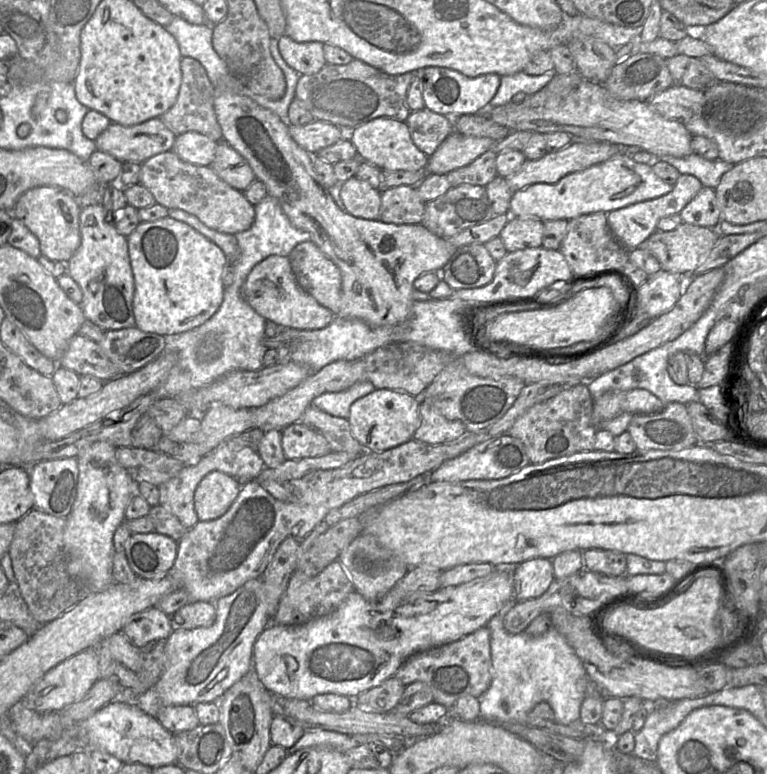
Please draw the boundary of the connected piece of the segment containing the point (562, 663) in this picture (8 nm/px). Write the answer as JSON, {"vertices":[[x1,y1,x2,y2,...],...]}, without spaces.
{"vertices":[[499,613,486,625,490,631,492,659,492,678,489,688,478,697,480,703,480,720,505,724,525,724,528,714,540,702,547,702,552,707,558,723,568,725,580,719,581,705,587,697,589,677,566,639,554,628,540,637,532,637,525,631,510,634,504,628,504,615]]}

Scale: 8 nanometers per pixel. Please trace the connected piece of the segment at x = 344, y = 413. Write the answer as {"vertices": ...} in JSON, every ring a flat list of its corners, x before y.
{"vertices":[[360,381,340,392,323,393,313,400,312,405,331,416,347,419,351,405,374,390,371,382]]}

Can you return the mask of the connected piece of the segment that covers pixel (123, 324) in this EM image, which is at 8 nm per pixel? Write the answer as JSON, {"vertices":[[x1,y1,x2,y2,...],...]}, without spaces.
{"vertices":[[102,204,83,206,80,213,81,245,67,262,67,273,79,285,83,293,80,304,84,316,104,331,121,330,135,327,133,297,135,292,134,277,128,252,127,237,116,229,115,222,108,220,108,214]]}

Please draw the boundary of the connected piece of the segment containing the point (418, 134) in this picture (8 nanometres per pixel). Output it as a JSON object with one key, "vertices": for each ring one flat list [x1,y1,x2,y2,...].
{"vertices":[[426,108,411,111,405,123,416,147,428,157,455,131,454,119]]}

